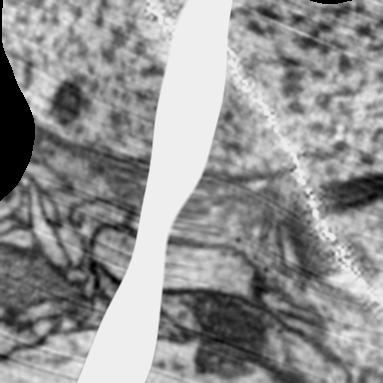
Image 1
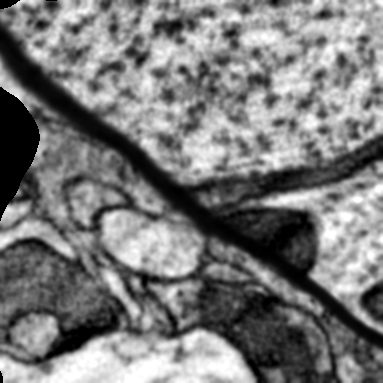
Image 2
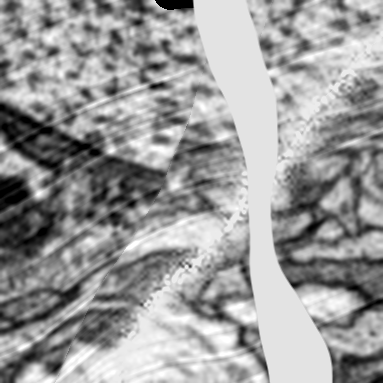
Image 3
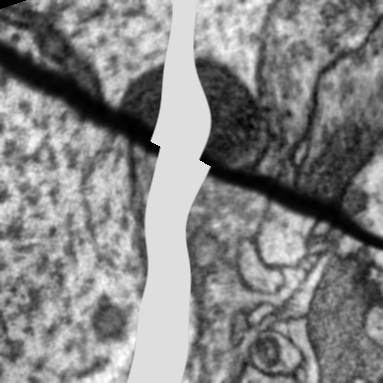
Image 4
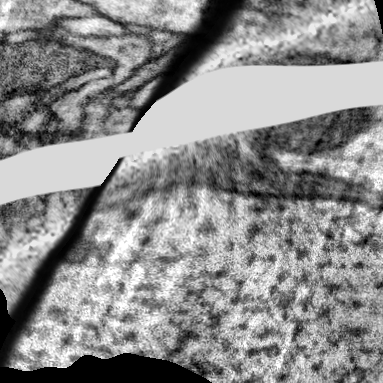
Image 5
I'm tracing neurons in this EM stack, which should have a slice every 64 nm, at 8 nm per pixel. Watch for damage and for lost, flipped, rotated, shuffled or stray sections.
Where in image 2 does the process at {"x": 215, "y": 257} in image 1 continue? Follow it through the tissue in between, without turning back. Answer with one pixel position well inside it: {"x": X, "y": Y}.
{"x": 150, "y": 245}

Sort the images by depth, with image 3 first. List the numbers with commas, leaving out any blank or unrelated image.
3, 5, 1, 4, 2

